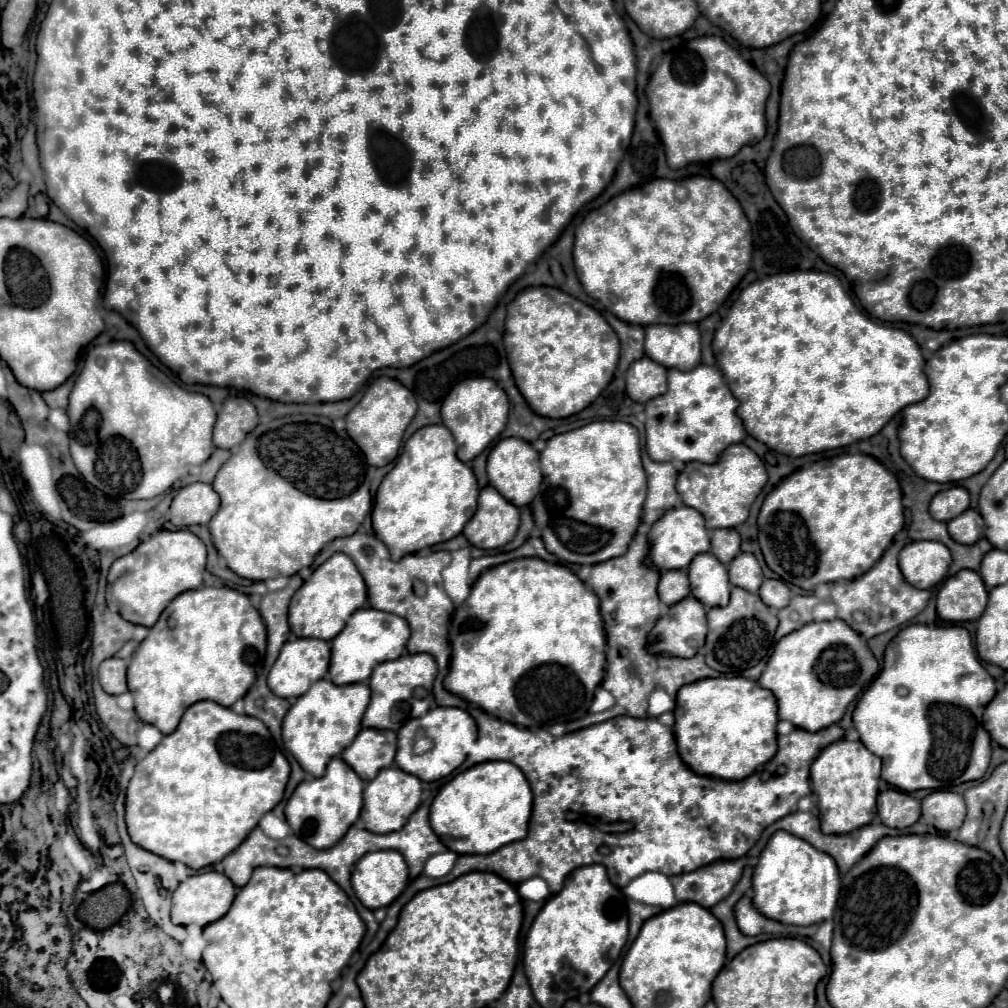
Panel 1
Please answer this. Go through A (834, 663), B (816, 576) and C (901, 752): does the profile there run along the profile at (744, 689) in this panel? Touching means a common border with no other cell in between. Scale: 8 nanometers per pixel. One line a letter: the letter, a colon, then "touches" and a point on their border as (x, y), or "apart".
A: touches (772, 696)
B: apart
C: apart

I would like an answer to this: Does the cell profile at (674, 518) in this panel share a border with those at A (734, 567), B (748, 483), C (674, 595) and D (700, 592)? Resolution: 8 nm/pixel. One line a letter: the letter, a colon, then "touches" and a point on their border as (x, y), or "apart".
A: apart
B: touches (699, 513)
C: touches (673, 569)
D: touches (695, 556)

